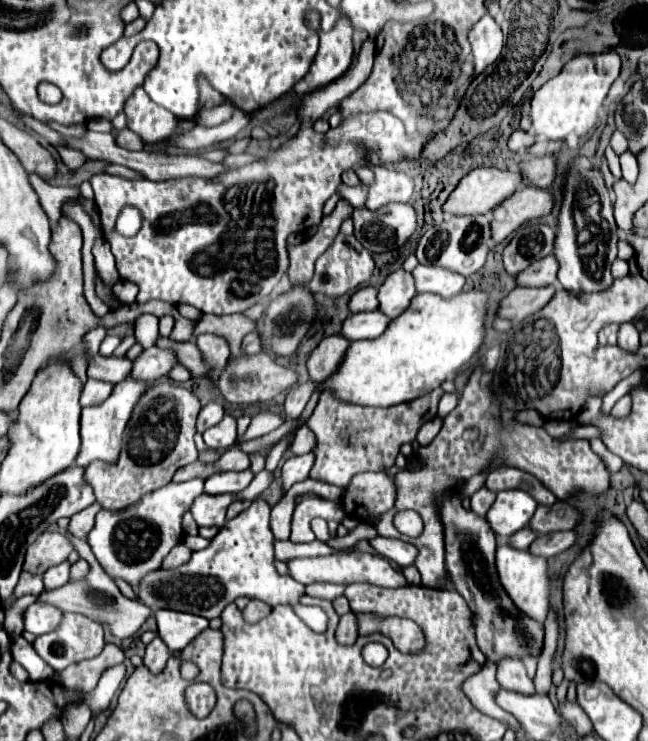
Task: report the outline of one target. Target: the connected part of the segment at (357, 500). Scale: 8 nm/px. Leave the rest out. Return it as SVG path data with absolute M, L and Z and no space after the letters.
M358 474L344 494L344 510L350 518L366 522L368 518L388 512L396 502L394 480L386 474Z

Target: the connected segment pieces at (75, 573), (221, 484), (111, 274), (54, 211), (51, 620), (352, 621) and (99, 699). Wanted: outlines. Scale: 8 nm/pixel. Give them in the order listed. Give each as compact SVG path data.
M78 560L76 564L72 564L70 568L70 582L76 582L76 580L84 580L90 572L90 564L86 560Z
M248 468L248 470L242 470L242 472L220 472L220 474L214 474L206 480L204 484L204 492L206 494L236 494L236 492L242 492L254 478L254 472Z
M100 236L94 242L92 252L94 252L94 266L100 272L100 276L104 276L104 280L108 280L108 284L114 284L118 280L118 270L116 270L114 256L112 256L112 252L110 252L108 242L104 240L104 236Z
M29 174L30 184L38 194L40 204L50 222L58 222L61 217L61 207L65 200L78 198L79 187L57 187L48 184L36 174Z
M34 602L24 612L24 630L32 632L36 636L48 634L56 628L56 624L60 624L60 616L62 616L62 612L58 608L54 608L52 604Z
M348 612L348 614L344 614L344 616L340 618L340 624L338 624L338 628L336 628L336 640L338 640L338 644L350 646L350 644L356 642L356 638L358 638L356 618L354 618L352 612Z
M124 664L112 666L112 668L108 668L108 670L102 674L98 686L96 686L94 692L88 694L88 698L86 698L86 704L90 706L94 718L96 718L102 710L108 708L114 692L118 690L120 682L124 680L124 676L126 676L126 666L124 666Z

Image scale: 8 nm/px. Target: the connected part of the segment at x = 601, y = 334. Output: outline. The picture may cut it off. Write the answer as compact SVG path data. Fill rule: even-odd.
M607 324L598 332L598 342L602 346L610 345L610 342L616 340L616 330L618 330L618 324Z

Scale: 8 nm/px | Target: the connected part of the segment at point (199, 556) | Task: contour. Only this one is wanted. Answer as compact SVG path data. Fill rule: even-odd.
M258 498L252 506L228 520L226 526L214 536L208 548L194 552L190 562L174 570L156 570L144 576L140 582L138 598L150 610L170 608L180 612L190 612L204 616L208 620L218 618L226 604L234 602L238 596L256 598L268 606L288 604L292 608L300 606L304 590L276 590L276 568L274 568L274 534L270 530L270 506L266 500Z

